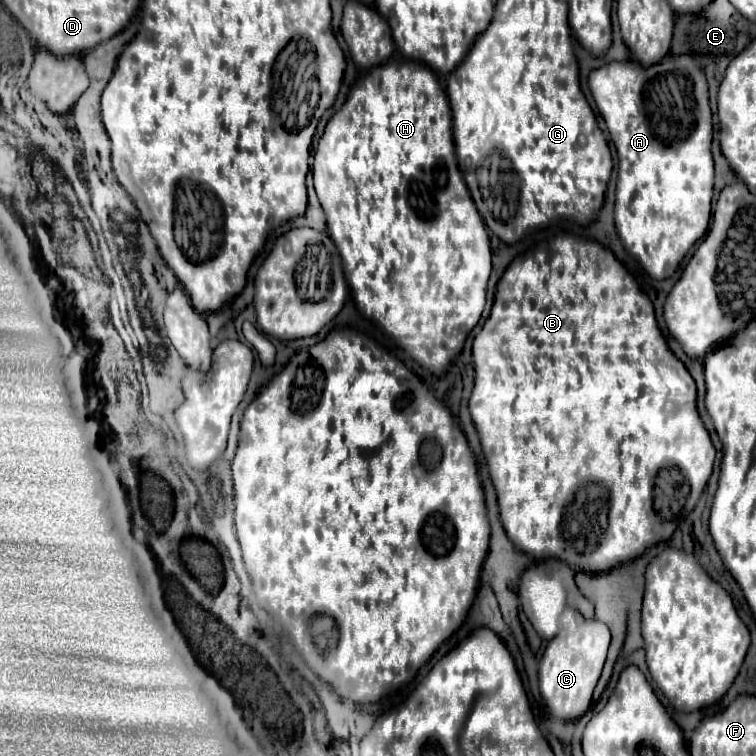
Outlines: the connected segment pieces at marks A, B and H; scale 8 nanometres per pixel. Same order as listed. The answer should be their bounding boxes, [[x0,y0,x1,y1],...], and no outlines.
[[589,56,713,280],[469,234,715,574],[313,60,491,376]]

